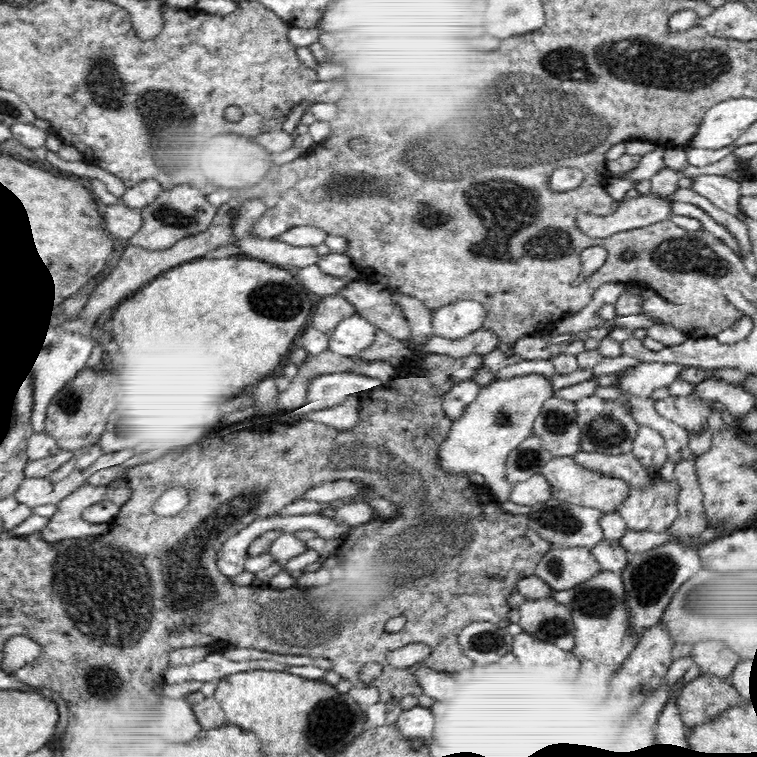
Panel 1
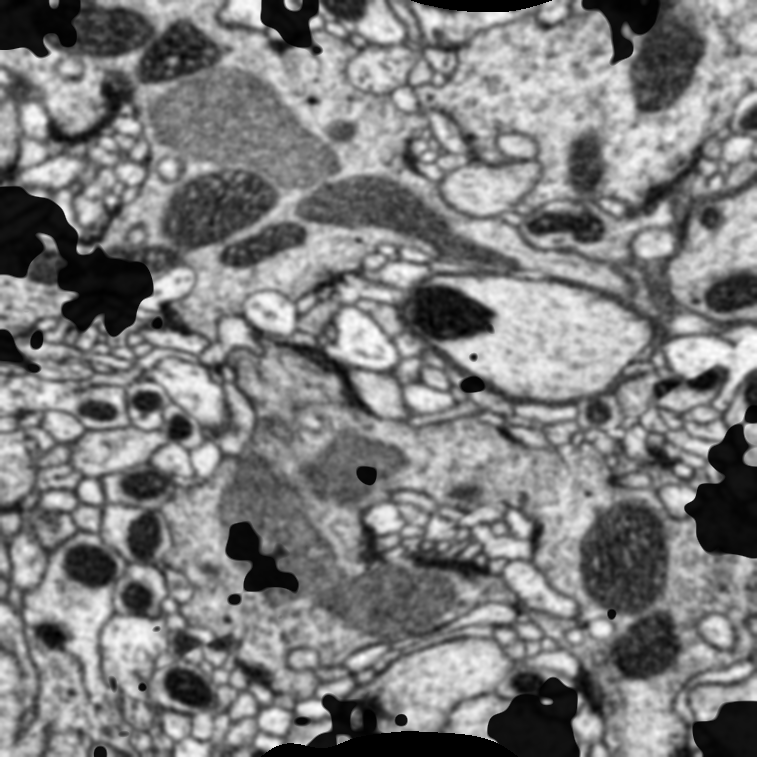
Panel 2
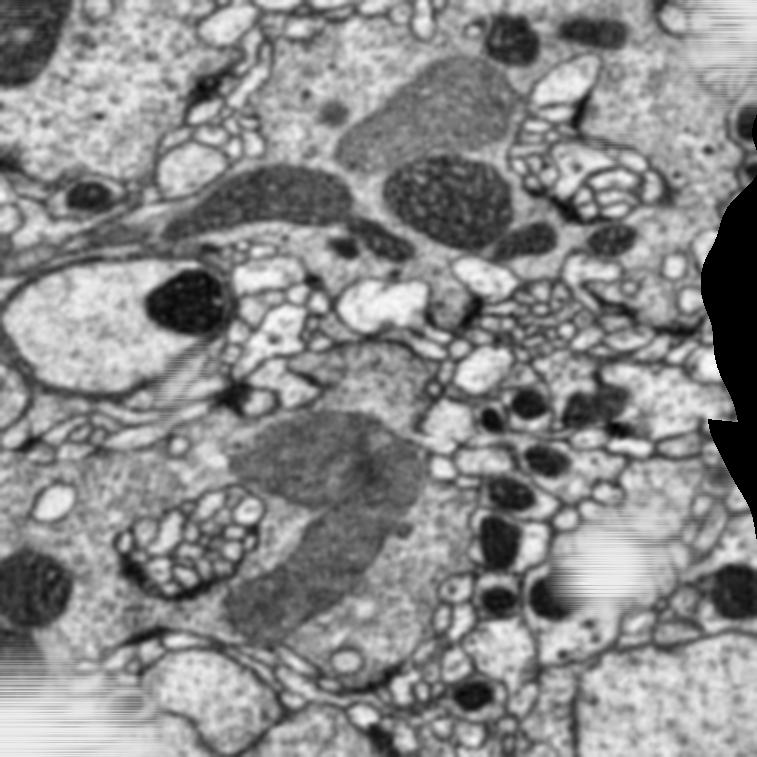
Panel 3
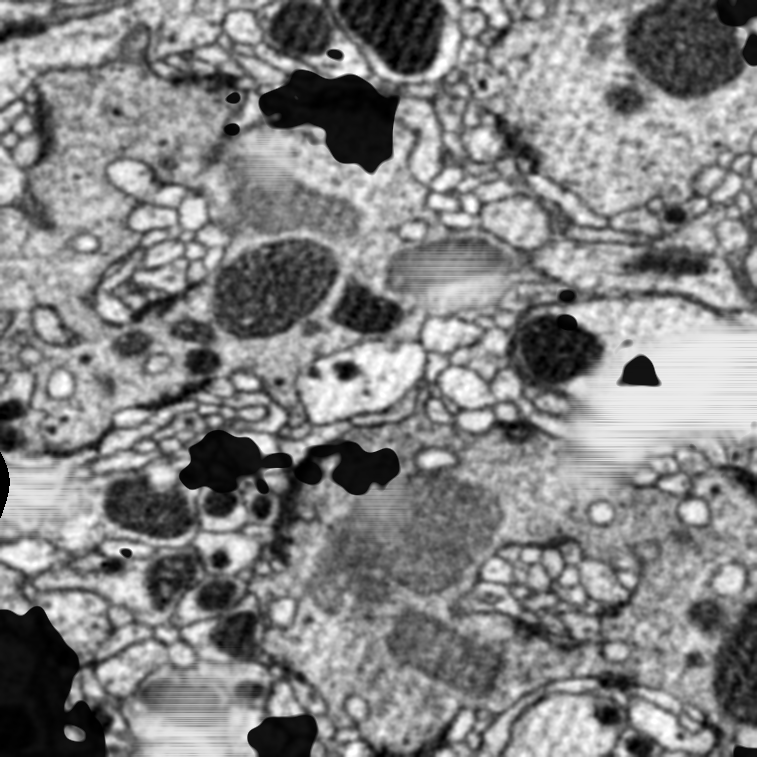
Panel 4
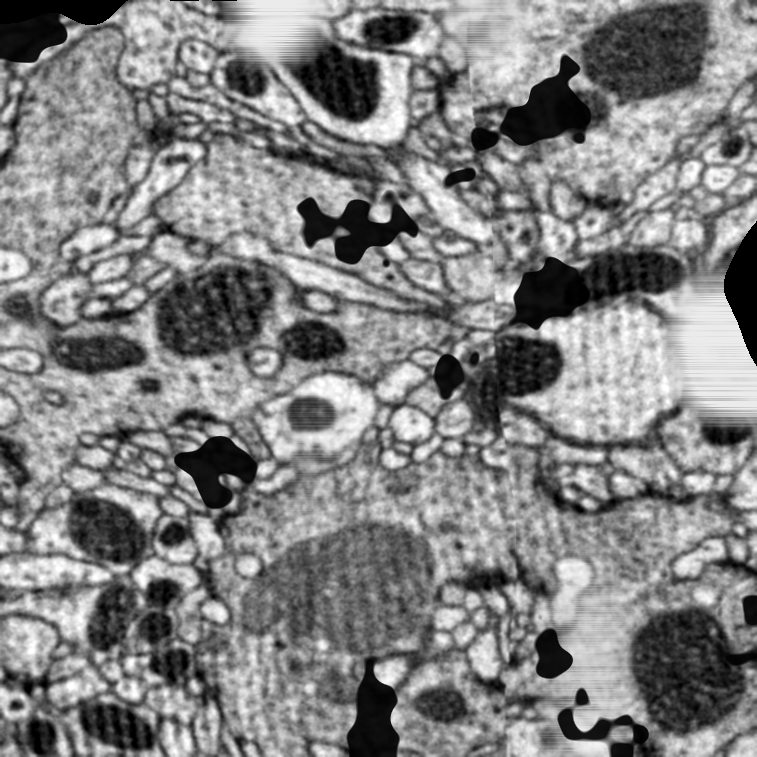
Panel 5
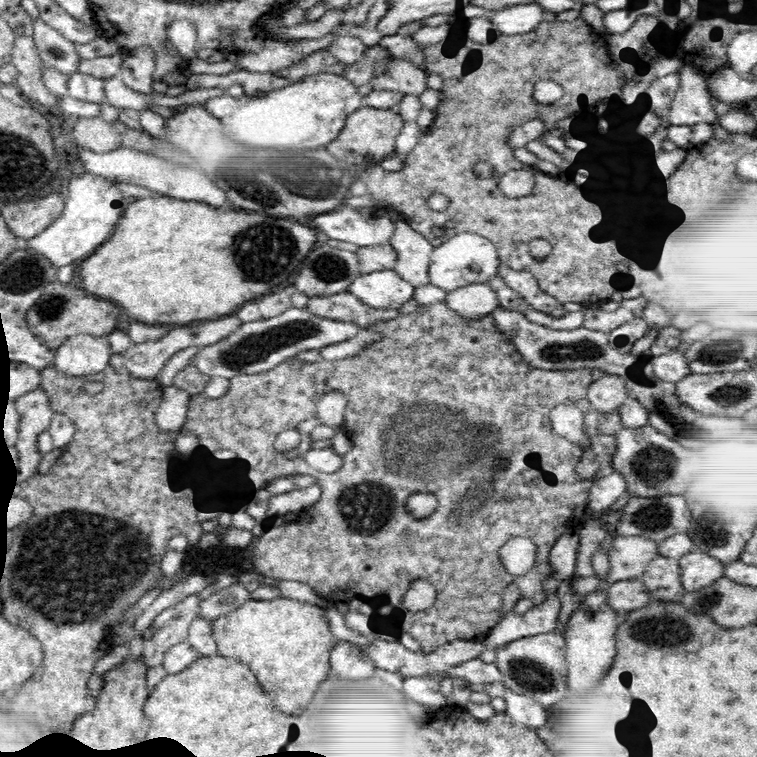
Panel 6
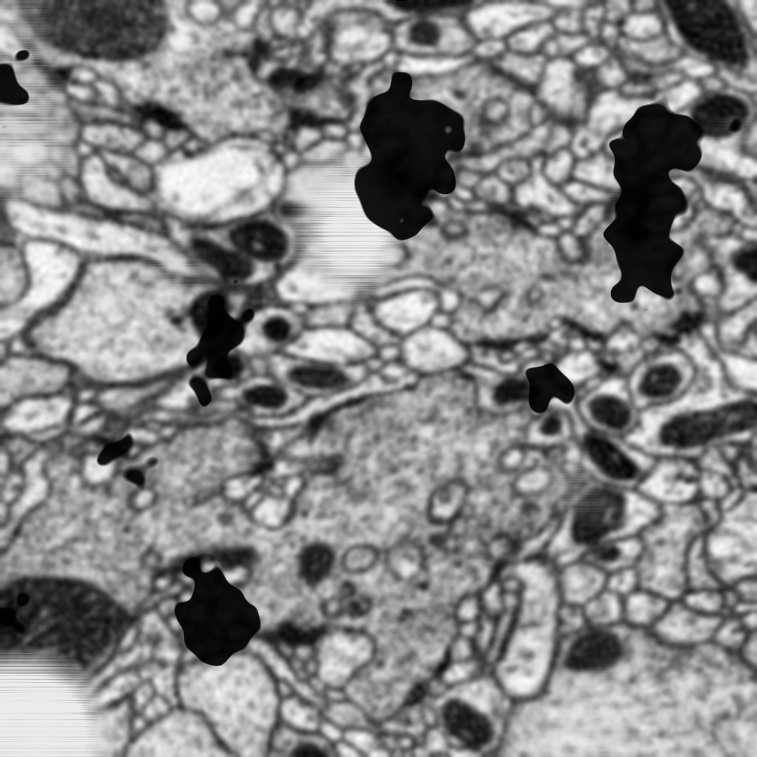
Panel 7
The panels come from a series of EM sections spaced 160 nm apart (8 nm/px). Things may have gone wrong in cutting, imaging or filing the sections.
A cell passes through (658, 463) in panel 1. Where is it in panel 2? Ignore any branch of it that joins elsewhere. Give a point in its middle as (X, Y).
(64, 426)

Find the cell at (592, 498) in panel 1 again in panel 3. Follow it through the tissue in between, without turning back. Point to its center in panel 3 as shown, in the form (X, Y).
(566, 474)

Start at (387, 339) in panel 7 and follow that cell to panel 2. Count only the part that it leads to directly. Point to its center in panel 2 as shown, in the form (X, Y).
(403, 274)

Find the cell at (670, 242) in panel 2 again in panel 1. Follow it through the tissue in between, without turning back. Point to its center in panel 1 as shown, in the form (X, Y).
(122, 223)

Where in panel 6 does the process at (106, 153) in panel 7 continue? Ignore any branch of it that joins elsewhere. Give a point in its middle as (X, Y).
(300, 183)

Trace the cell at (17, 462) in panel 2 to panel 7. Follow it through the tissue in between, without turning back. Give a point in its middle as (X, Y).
(752, 539)

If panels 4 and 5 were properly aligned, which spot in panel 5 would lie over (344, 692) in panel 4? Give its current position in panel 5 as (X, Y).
(268, 732)

